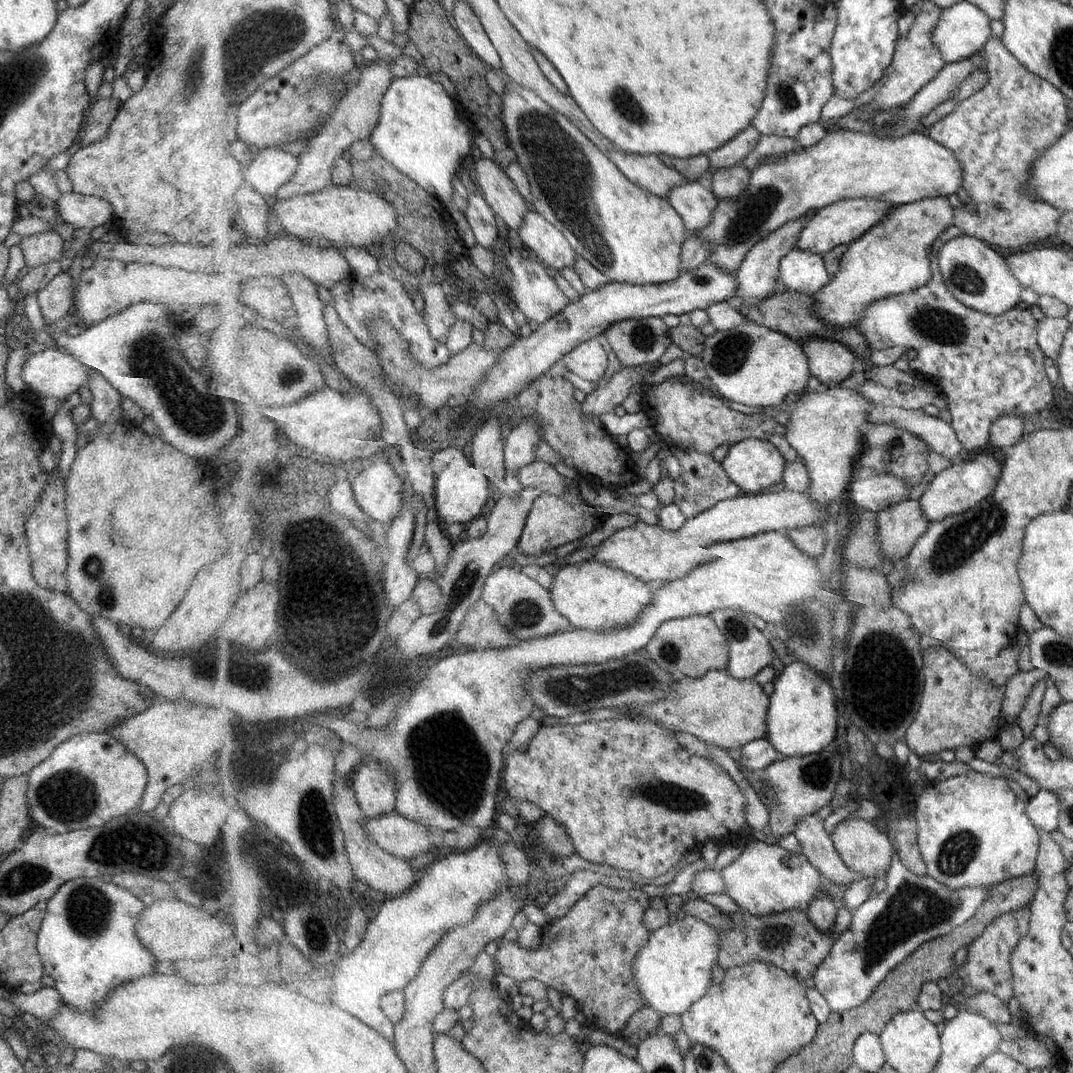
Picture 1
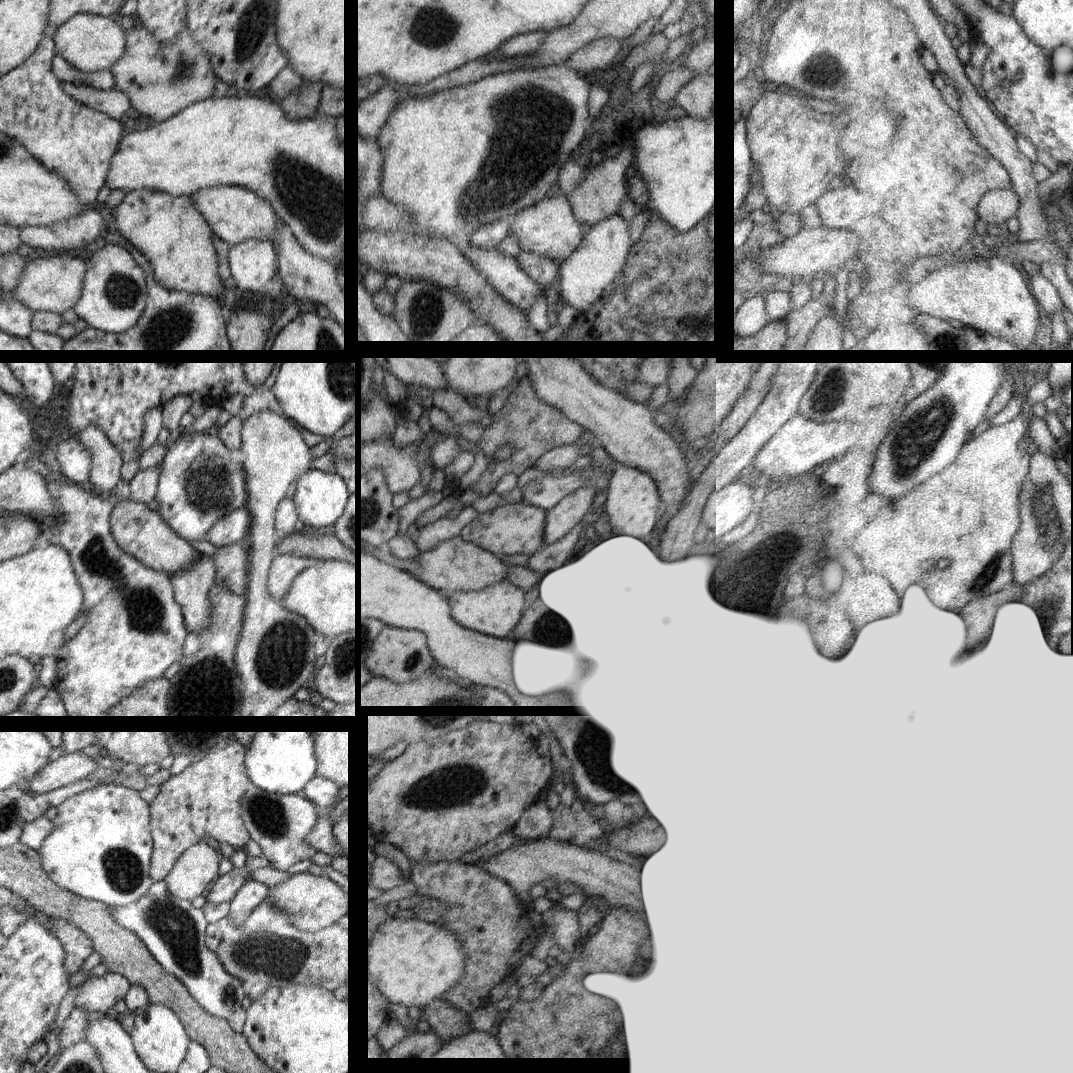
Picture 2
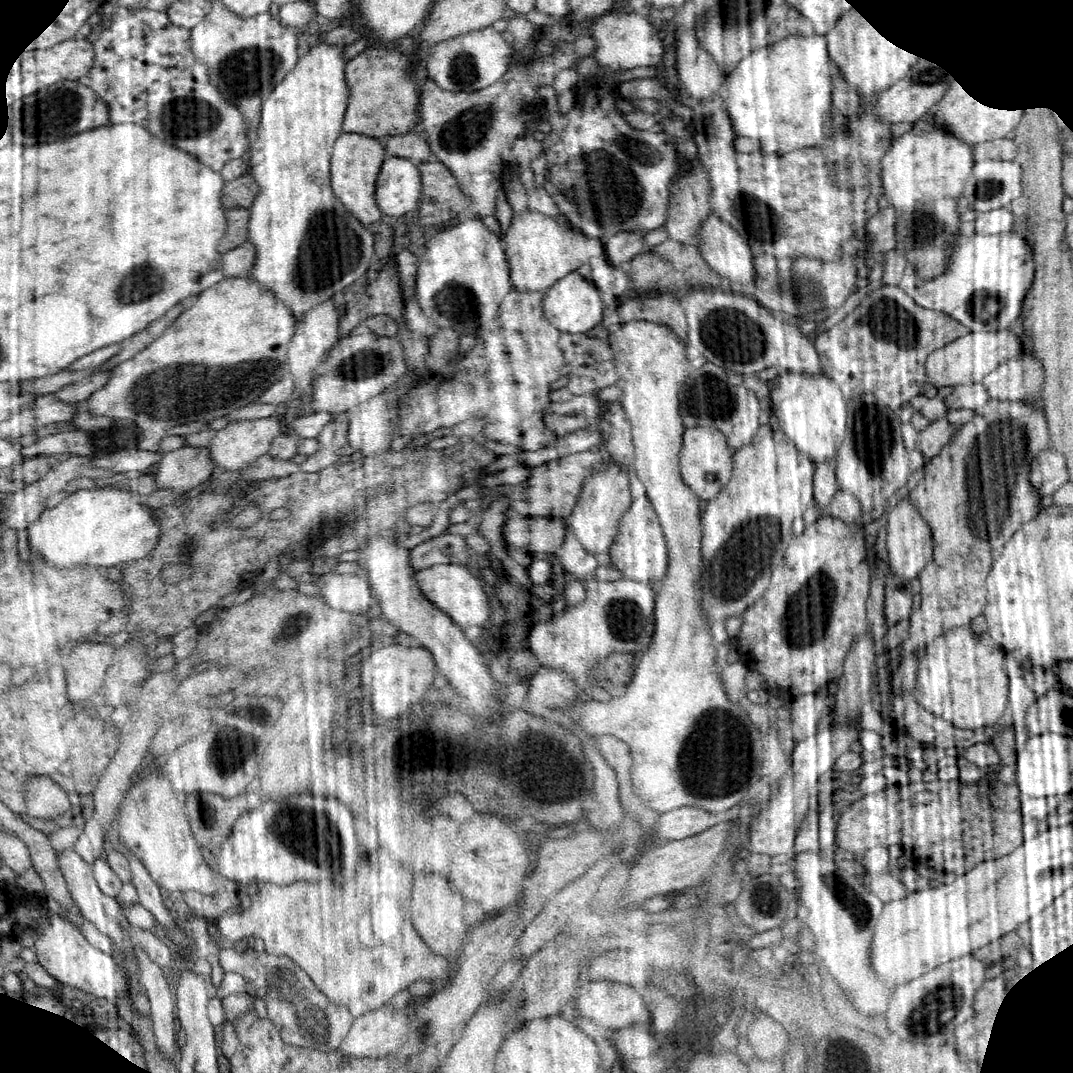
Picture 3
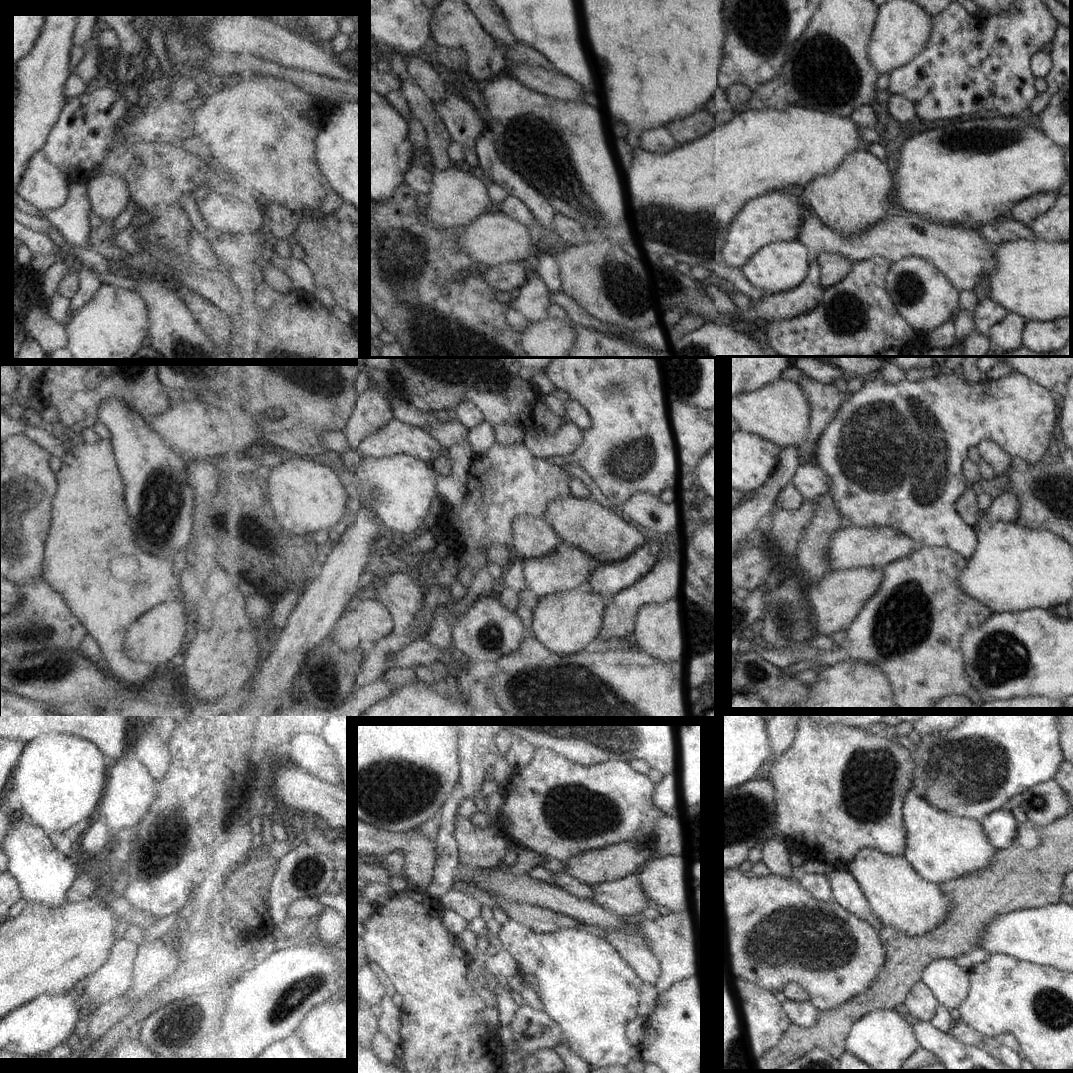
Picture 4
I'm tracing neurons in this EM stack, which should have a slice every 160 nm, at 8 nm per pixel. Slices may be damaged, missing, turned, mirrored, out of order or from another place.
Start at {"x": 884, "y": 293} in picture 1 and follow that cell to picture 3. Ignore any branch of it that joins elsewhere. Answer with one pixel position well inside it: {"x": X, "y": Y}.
{"x": 383, "y": 99}

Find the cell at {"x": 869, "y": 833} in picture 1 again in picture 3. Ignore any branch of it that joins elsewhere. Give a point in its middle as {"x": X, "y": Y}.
{"x": 969, "y": 358}

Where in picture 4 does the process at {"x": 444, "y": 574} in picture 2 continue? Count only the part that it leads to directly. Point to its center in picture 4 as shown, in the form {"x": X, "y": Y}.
{"x": 570, "y": 569}

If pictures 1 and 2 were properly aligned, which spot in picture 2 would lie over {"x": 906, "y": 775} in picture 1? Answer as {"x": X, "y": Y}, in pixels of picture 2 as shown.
{"x": 163, "y": 795}

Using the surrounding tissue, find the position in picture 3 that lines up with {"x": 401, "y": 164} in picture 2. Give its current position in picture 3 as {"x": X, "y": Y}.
{"x": 284, "y": 290}

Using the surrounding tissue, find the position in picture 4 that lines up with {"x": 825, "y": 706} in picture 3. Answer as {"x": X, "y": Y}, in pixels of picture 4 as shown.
{"x": 522, "y": 861}

